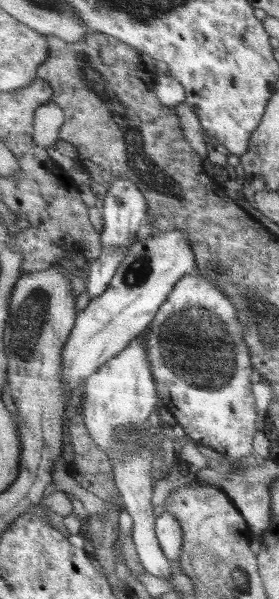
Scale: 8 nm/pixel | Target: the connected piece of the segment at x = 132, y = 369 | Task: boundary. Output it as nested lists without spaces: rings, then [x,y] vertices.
[[[144,334],[130,342],[130,346],[121,354],[114,356],[106,366],[99,368],[98,372],[86,380],[86,391],[81,404],[82,419],[88,435],[104,452],[113,467],[114,483],[120,492],[123,509],[132,518],[132,539],[136,548],[136,554],[144,570],[161,579],[167,579],[169,575],[170,561],[165,557],[159,546],[153,526],[155,516],[151,508],[151,451],[144,443],[133,447],[133,444],[125,444],[121,437],[127,430],[136,429],[141,434],[147,434],[145,422],[149,420],[149,414],[153,412],[153,406],[157,404],[156,384],[153,384],[152,369],[146,360],[147,348]]]

